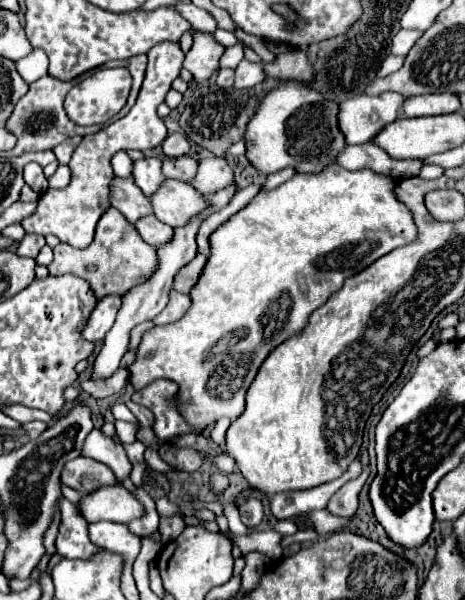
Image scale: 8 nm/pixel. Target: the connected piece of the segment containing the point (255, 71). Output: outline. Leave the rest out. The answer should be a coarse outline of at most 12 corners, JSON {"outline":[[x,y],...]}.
{"outline":[[243,60],[235,68],[235,88],[253,88],[267,74],[263,62]]}

